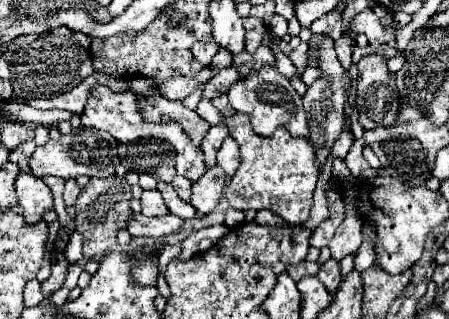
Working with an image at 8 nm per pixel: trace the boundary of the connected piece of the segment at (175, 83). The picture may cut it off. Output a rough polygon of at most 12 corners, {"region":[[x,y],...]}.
{"region":[[211,67],[197,77],[173,77],[157,83],[167,99],[185,99],[211,79]]}

